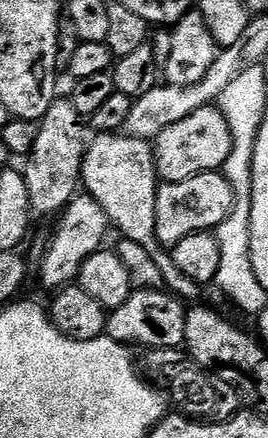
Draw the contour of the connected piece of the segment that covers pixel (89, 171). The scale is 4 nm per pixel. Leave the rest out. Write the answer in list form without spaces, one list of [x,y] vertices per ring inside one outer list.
[[[101,133],[96,138],[94,143],[92,140],[85,148],[85,160],[81,166],[81,182],[84,190],[101,206],[110,224],[116,230],[118,227],[122,231],[120,234],[124,238],[135,241],[135,245],[143,245],[143,249],[147,249],[147,253],[151,253],[151,258],[155,260],[155,266],[159,269],[159,273],[163,273],[165,287],[172,294],[182,301],[199,298],[201,291],[203,291],[202,284],[191,281],[191,277],[186,277],[175,266],[170,248],[162,247],[159,237],[155,233],[155,197],[157,196],[159,180],[153,160],[152,142],[147,139],[135,139],[124,133]]]

